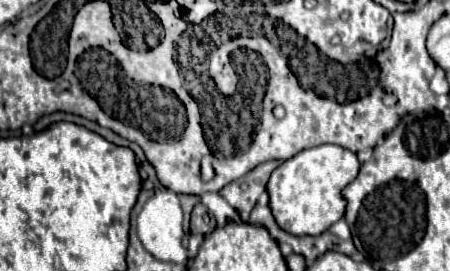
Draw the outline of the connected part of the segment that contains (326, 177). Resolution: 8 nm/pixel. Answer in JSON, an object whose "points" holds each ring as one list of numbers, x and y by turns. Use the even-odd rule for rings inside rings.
{"points":[[319,145,297,153,281,163,267,183,269,207,275,223,291,235,321,235,345,213,341,189,359,173,359,159,353,151,337,145]]}

